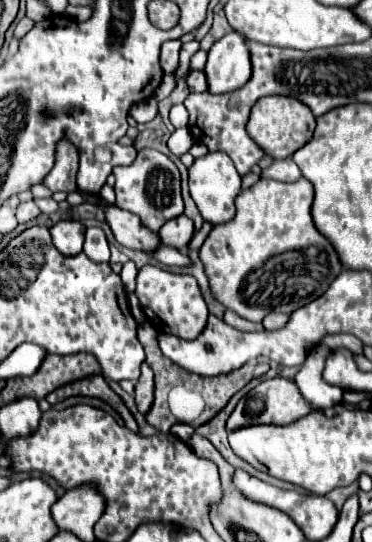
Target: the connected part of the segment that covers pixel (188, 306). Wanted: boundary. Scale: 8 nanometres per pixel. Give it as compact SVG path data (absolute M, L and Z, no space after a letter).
M144 265L136 277L136 295L140 299L146 319L154 325L156 331L174 333L176 337L182 337L188 341L196 339L202 333L208 319L208 307L192 275L164 271L156 265Z

